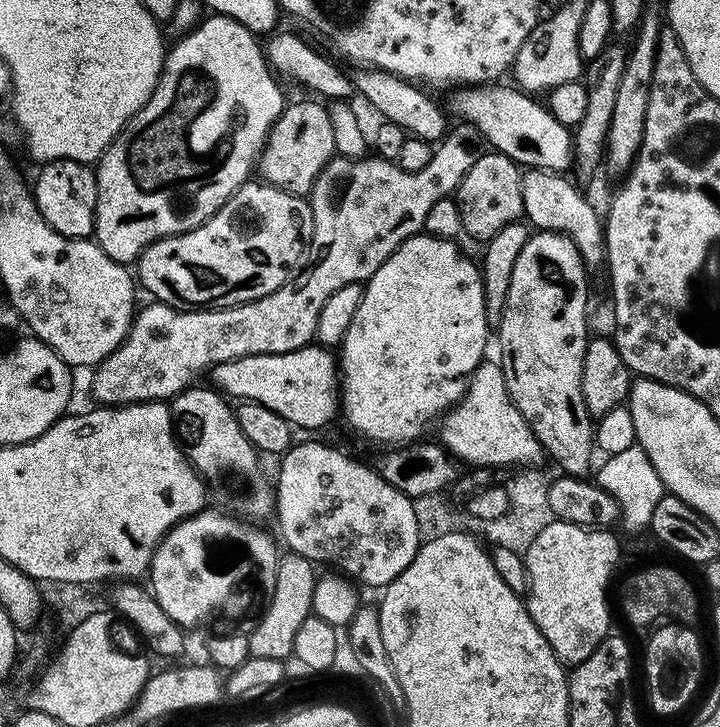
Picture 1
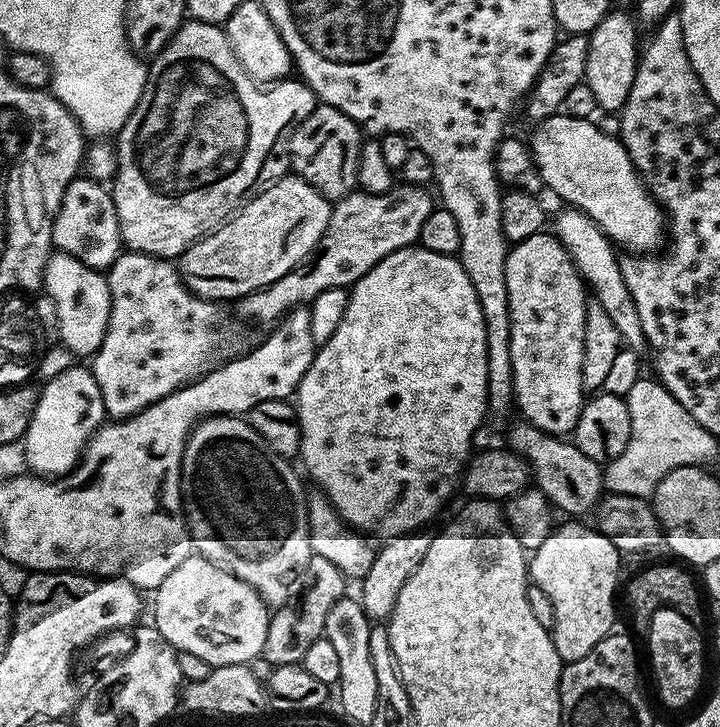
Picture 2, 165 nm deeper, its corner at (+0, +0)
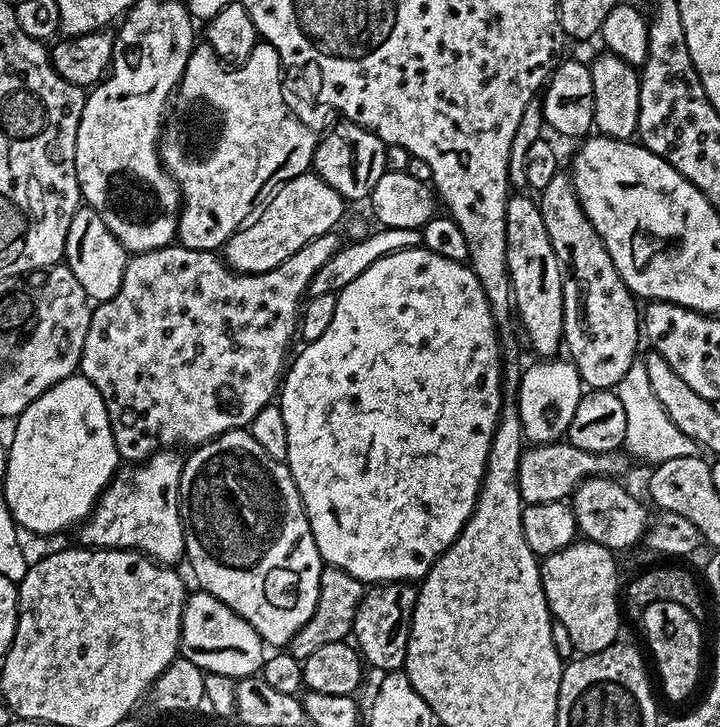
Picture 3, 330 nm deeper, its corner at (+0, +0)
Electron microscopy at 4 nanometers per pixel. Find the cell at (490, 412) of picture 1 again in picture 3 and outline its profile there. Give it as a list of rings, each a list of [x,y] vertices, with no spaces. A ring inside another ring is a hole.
[[[591,476],[583,480],[570,497],[579,535],[613,550],[628,548],[631,544],[639,545],[650,523],[650,515],[640,505],[639,498],[631,496],[620,483],[616,478]]]

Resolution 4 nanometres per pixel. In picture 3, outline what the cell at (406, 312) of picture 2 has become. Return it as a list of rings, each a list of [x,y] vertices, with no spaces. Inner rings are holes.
[[[423,246],[419,248],[407,248],[401,252],[390,254],[386,258],[378,258],[378,262],[374,262],[374,266],[370,266],[370,270],[362,270],[362,274],[358,274],[358,278],[354,278],[354,282],[350,282],[345,288],[340,289],[336,297],[336,305],[334,306],[334,318],[330,322],[330,326],[323,332],[322,338],[307,341],[303,347],[304,349],[297,354],[296,361],[294,361],[294,356],[286,375],[283,377],[282,387],[278,392],[278,407],[282,410],[282,418],[286,421],[286,450],[288,451],[286,463],[290,474],[294,478],[294,482],[298,486],[298,494],[304,503],[304,510],[310,522],[310,530],[314,534],[314,542],[320,551],[320,559],[324,561],[325,565],[346,570],[346,574],[354,574],[354,578],[363,580],[365,585],[368,586],[385,584],[391,580],[407,580],[409,582],[423,580],[439,556],[460,537],[461,530],[464,529],[466,522],[472,516],[472,511],[476,505],[476,496],[480,492],[480,483],[484,480],[486,458],[490,454],[492,435],[496,429],[496,424],[500,420],[500,410],[502,407],[502,399],[500,400],[500,396],[502,397],[502,353],[500,351],[500,338],[496,323],[492,317],[492,311],[488,305],[488,299],[478,282],[478,278],[472,273],[472,269],[467,263],[459,260],[451,260],[450,258],[442,258],[442,254],[434,254],[430,249]]]

